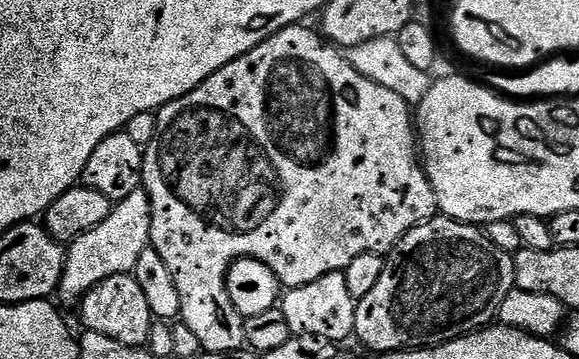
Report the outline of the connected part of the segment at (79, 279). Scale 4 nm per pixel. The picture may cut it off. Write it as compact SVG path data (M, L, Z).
M141 187L134 195L115 202L112 214L105 221L98 223L94 231L86 231L67 246L64 259L64 274L60 280L58 297L72 307L79 306L84 296L102 279L114 275L131 273L138 263L138 255L150 247L150 199Z

